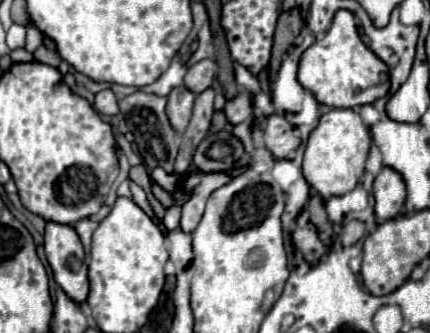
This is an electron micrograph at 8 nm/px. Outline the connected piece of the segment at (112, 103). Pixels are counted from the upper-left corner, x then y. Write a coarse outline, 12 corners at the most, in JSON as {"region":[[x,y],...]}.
{"region":[[100,90],[94,106],[100,114],[118,114],[118,102],[112,90]]}

